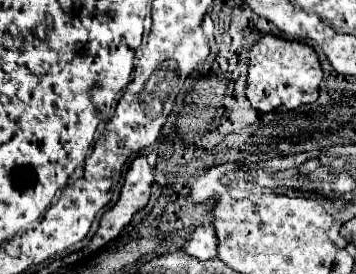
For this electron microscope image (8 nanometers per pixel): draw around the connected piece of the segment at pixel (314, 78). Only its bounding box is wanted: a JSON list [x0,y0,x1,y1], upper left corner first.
[246,33,322,111]

